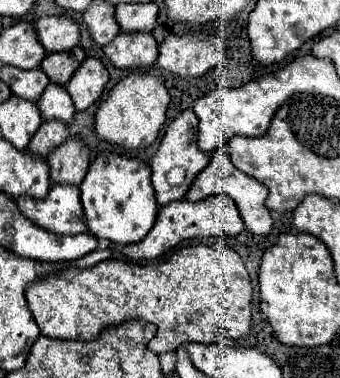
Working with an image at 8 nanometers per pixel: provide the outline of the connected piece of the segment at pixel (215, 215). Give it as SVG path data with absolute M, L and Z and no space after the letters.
M227 194L205 198L201 202L179 200L179 202L171 202L171 204L163 206L163 208L159 208L155 226L149 230L149 234L141 242L125 246L123 254L133 262L153 260L153 258L159 258L161 254L165 254L167 250L175 248L183 240L205 238L205 236L237 236L243 230L245 230L245 224L243 224L243 220L239 216L239 210L237 210L233 198L229 198Z

